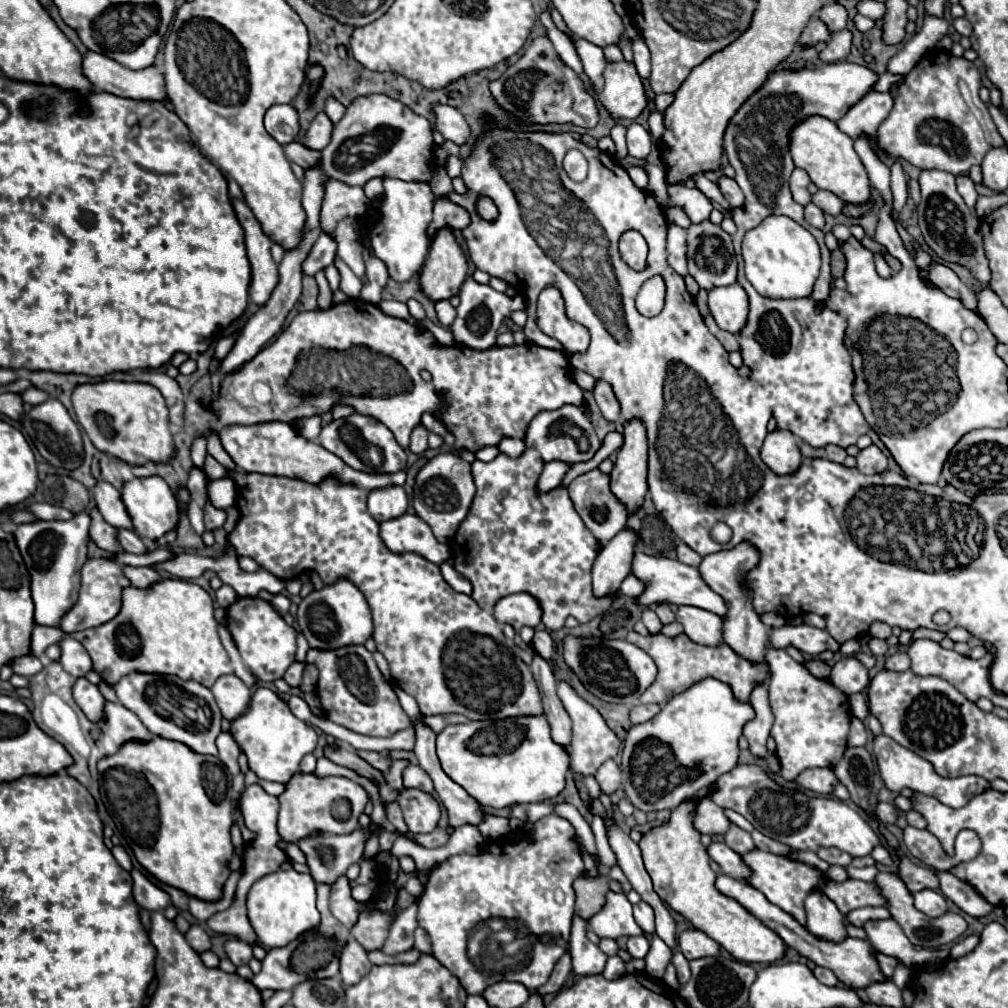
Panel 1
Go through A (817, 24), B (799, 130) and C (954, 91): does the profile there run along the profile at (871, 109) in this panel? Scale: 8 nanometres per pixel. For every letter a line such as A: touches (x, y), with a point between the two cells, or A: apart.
A: apart
B: touches (844, 132)
C: touches (885, 117)

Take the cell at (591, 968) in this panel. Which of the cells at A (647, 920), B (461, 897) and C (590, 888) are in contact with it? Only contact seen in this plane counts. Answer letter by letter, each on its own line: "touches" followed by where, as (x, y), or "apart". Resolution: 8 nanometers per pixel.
A: apart
B: touches (570, 931)
C: touches (581, 917)

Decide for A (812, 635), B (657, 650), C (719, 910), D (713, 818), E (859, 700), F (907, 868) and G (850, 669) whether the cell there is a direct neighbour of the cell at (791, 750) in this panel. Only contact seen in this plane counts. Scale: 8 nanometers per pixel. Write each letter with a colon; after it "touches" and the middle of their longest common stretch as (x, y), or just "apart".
A: touches (775, 648)
B: touches (769, 668)
C: apart
D: apart
E: touches (849, 707)
F: apart
G: touches (837, 688)

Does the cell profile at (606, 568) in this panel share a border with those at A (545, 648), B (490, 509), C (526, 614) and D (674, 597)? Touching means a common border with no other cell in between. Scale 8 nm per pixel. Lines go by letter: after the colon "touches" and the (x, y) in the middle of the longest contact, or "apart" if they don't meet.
A: apart
B: touches (591, 580)
C: apart
D: touches (631, 562)

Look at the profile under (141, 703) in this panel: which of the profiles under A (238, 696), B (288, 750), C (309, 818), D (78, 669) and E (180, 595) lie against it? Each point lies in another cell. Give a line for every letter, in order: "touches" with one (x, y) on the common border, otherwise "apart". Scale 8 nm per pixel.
A: touches (217, 704)
B: touches (216, 740)
C: apart
D: apart
E: touches (165, 674)

